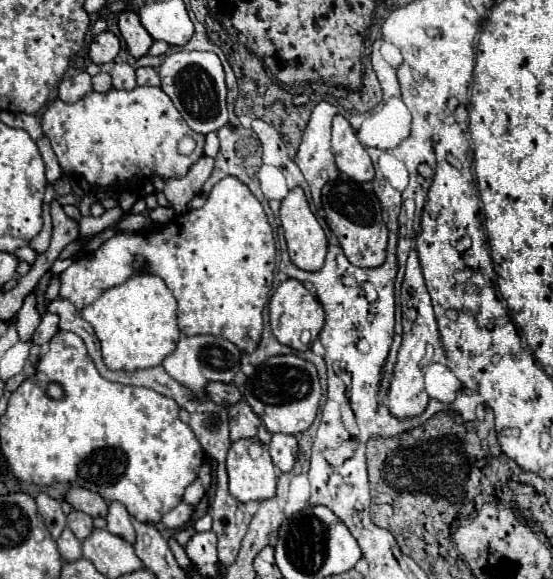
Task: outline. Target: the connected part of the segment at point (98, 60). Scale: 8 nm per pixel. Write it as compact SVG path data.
M101 32L93 38L91 46L89 46L89 58L95 62L95 64L107 64L107 62L113 62L115 56L119 54L119 38L111 32Z

